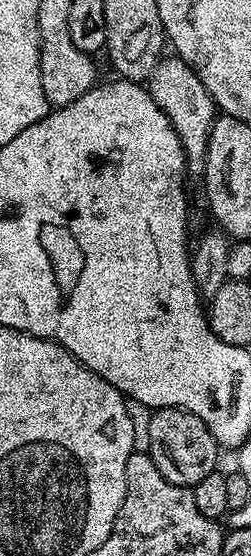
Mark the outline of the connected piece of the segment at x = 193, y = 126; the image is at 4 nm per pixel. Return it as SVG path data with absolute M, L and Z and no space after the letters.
M167 57L160 61L155 72L151 74L149 90L153 101L157 101L157 105L165 113L165 117L169 117L173 129L179 134L190 170L202 172L203 163L207 160L209 133L217 118L213 97L207 92L194 69L178 57Z

